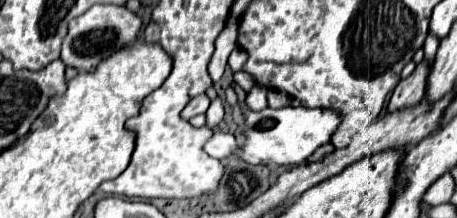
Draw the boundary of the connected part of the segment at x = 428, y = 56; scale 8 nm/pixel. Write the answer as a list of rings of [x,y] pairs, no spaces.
[[[428,35],[426,43],[424,43],[423,45],[424,61],[426,61],[426,63],[432,64],[437,49],[438,49],[438,39],[436,39],[436,37],[432,37],[432,35]]]

